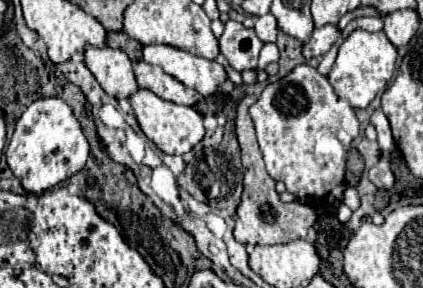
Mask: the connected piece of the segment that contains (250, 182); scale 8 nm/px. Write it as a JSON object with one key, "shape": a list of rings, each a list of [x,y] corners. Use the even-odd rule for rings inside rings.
{"shape":[[[246,95],[242,103],[238,105],[238,115],[236,115],[236,135],[238,143],[242,149],[242,165],[244,165],[244,193],[240,207],[236,211],[236,229],[234,229],[234,239],[244,245],[282,245],[282,243],[292,243],[296,239],[304,239],[308,229],[316,223],[316,211],[308,205],[302,203],[282,203],[276,189],[274,189],[274,179],[266,173],[262,153],[256,145],[256,133],[252,119],[248,117],[250,105],[258,101],[256,95]]]}

